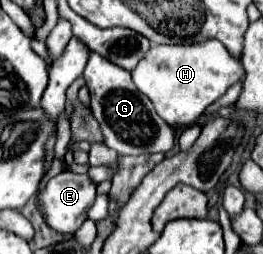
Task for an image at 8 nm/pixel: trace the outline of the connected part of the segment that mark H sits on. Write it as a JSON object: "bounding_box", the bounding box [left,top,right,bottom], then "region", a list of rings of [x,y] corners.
{"bounding_box":[131,40,245,126],"region":[[[203,40],[199,44],[151,44],[149,52],[131,70],[133,84],[153,102],[155,112],[167,122],[189,126],[199,120],[203,110],[221,98],[227,88],[245,78],[239,58],[233,58],[219,40]]]}

